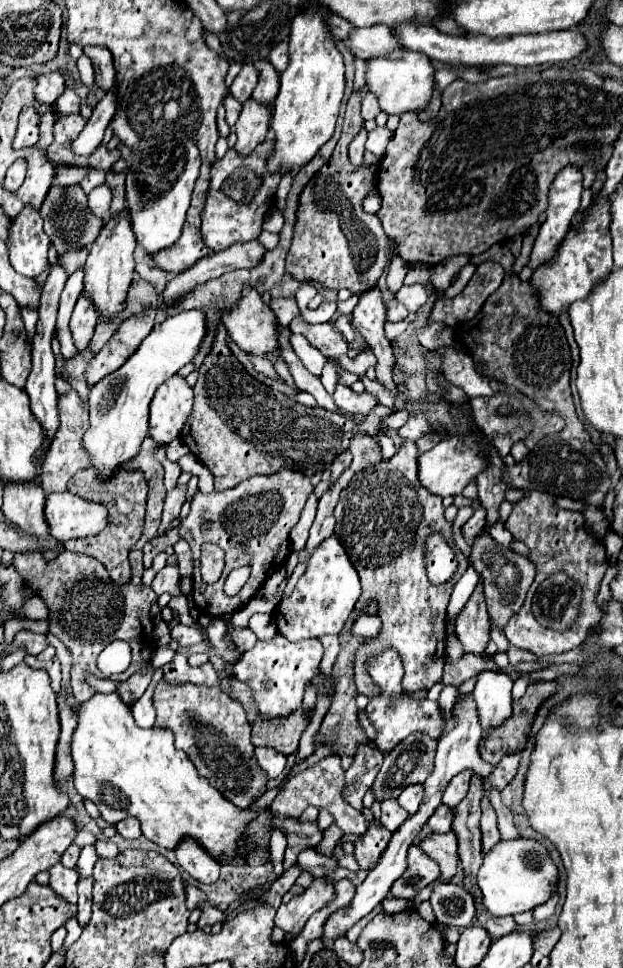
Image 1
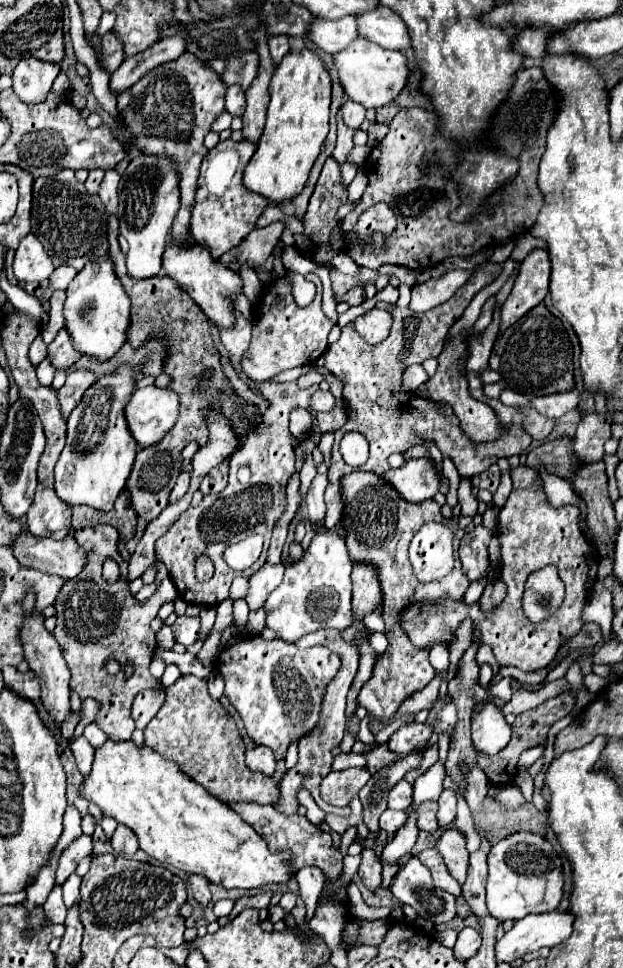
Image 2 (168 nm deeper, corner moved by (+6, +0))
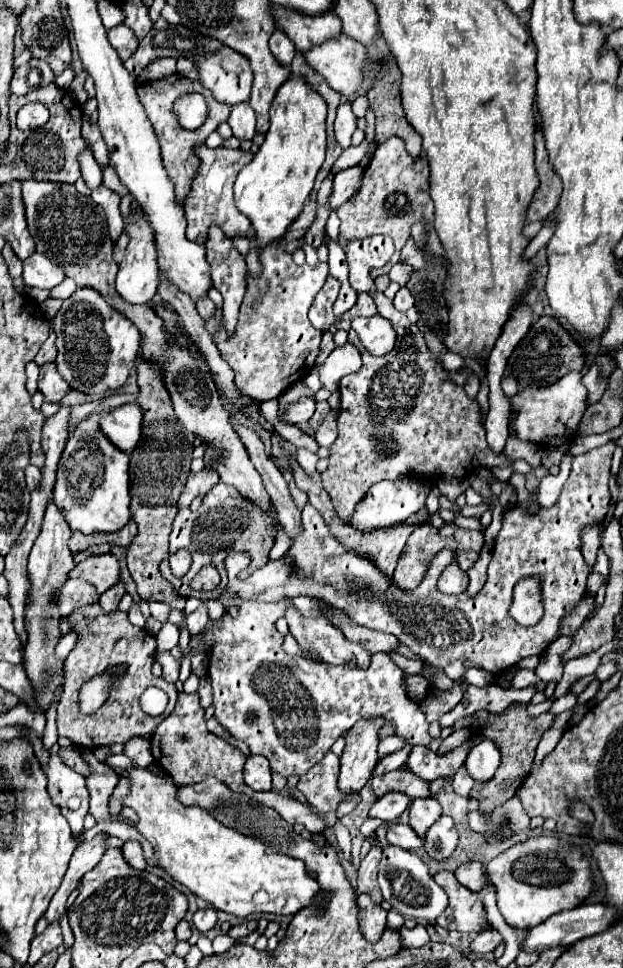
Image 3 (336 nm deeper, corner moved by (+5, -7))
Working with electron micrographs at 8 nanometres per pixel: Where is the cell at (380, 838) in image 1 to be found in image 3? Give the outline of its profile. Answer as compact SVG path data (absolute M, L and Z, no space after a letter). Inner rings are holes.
M359 895L357 907L359 907L359 931L361 931L361 935L371 943L379 941L385 927L387 927L387 923L385 923L387 911L381 907L373 907L369 895Z

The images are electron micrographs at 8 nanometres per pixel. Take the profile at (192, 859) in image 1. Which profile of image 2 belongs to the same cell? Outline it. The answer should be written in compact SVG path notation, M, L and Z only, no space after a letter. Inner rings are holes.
M190 874L190 876L188 876L188 882L190 882L190 886L192 886L194 898L206 906L206 904L210 902L210 890L208 890L210 882L208 882L204 876L198 876L198 874Z

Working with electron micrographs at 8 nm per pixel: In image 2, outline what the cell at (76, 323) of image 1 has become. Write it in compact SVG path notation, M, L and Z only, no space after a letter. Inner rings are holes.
M66 326L58 332L58 336L54 338L54 342L48 346L48 354L52 358L52 364L56 368L62 368L62 370L70 368L80 358L80 352L74 348L70 332L68 332Z

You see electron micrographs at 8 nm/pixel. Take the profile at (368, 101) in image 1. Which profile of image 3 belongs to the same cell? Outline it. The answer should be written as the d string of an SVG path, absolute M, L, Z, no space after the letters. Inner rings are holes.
M349 103L339 105L337 117L335 117L335 139L343 149L347 149L351 145L351 138L355 129L357 129L357 119L351 111L351 105Z

